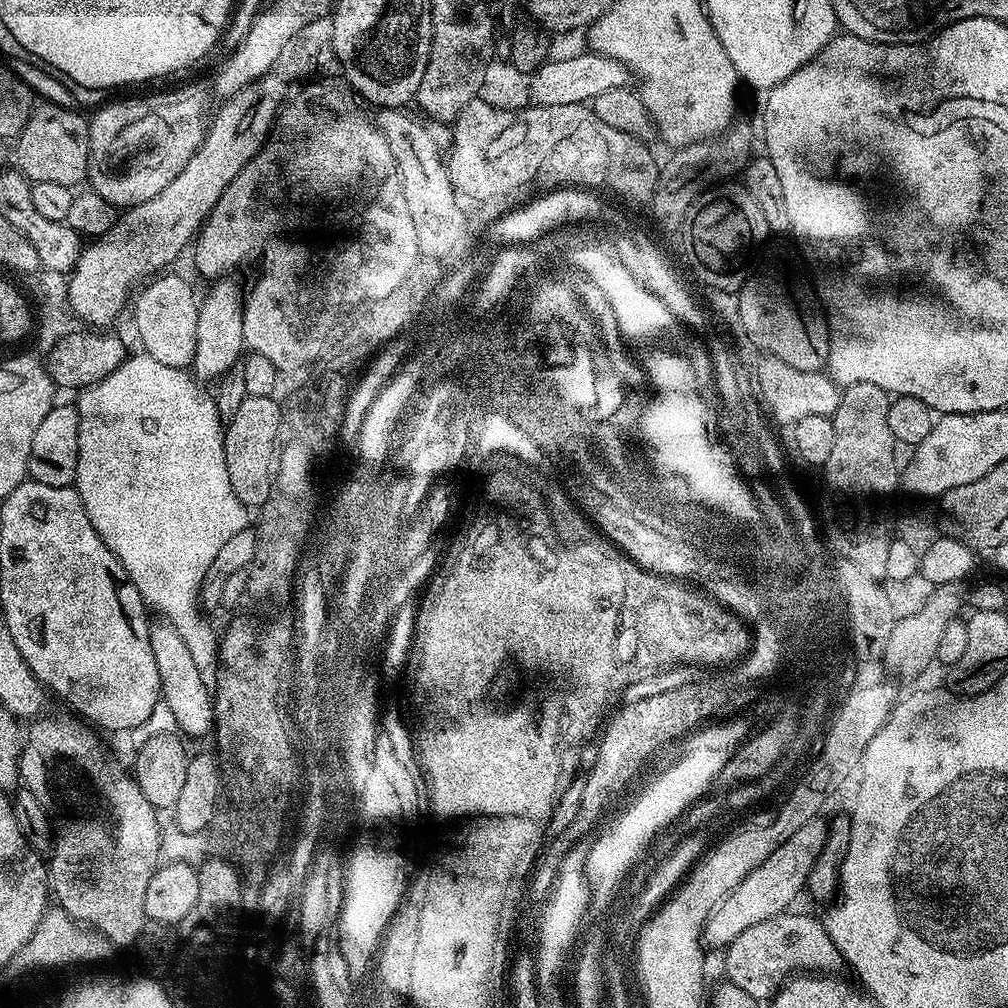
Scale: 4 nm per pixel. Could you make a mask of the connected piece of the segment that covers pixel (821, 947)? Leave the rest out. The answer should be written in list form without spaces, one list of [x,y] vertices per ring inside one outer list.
[[[796,911],[783,912],[750,926],[750,930],[742,930],[742,934],[723,949],[727,983],[738,986],[738,990],[746,990],[750,998],[767,1002],[797,974],[836,974],[841,971],[839,968],[845,967],[838,946],[830,942],[830,934],[826,934],[823,923],[817,917],[815,920]]]

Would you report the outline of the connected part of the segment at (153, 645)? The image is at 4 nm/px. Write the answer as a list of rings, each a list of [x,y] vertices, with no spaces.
[[[163,618],[153,619],[149,623],[148,637],[150,651],[154,653],[154,666],[158,666],[163,707],[168,707],[173,722],[181,728],[179,731],[185,737],[204,736],[207,732],[209,735],[214,728],[213,693],[207,683],[204,685],[205,673],[194,662],[190,650],[186,650],[186,642],[182,642],[178,630],[174,630],[174,626]]]

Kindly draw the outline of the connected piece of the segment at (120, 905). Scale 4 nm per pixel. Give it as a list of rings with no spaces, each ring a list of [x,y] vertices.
[[[44,714],[33,719],[27,725],[24,749],[20,755],[20,778],[23,787],[30,789],[34,794],[34,798],[38,798],[38,802],[42,802],[42,806],[48,811],[48,817],[52,819],[54,839],[52,841],[50,863],[48,864],[48,875],[50,877],[50,892],[55,903],[71,920],[91,928],[93,932],[100,933],[109,944],[120,949],[126,947],[127,944],[135,945],[139,941],[140,932],[146,923],[144,914],[146,886],[150,883],[150,878],[156,873],[157,867],[162,860],[162,857],[160,857],[160,824],[156,821],[158,812],[157,809],[150,806],[150,802],[146,802],[142,790],[136,784],[135,775],[129,769],[127,772],[114,757],[108,756],[107,750],[100,745],[99,738],[95,736],[97,733],[87,723],[81,722],[71,715],[68,716],[47,716],[47,714]]]

